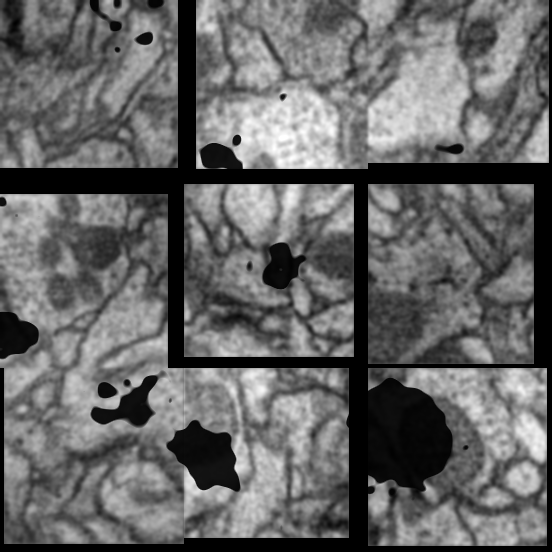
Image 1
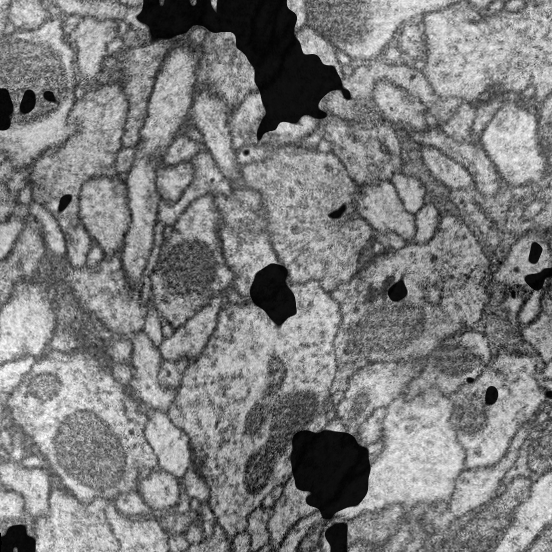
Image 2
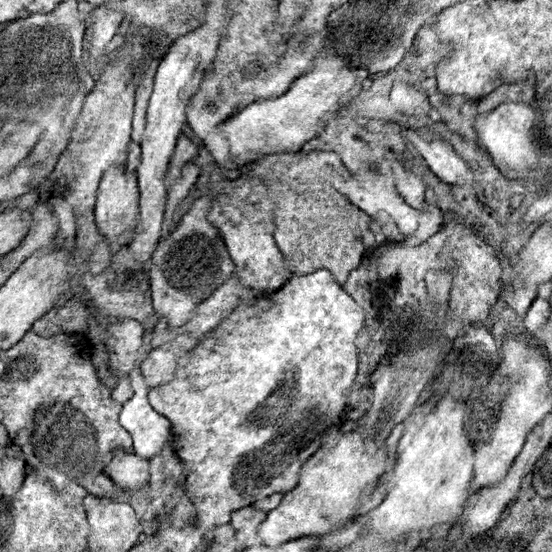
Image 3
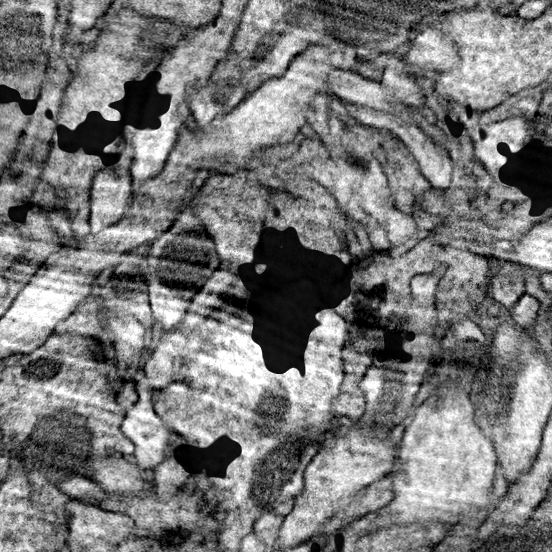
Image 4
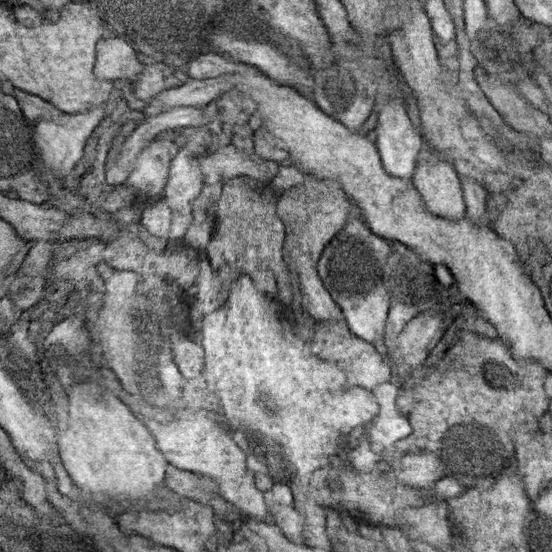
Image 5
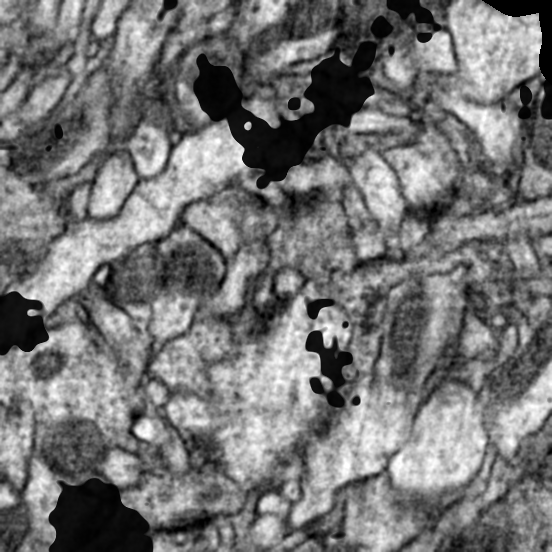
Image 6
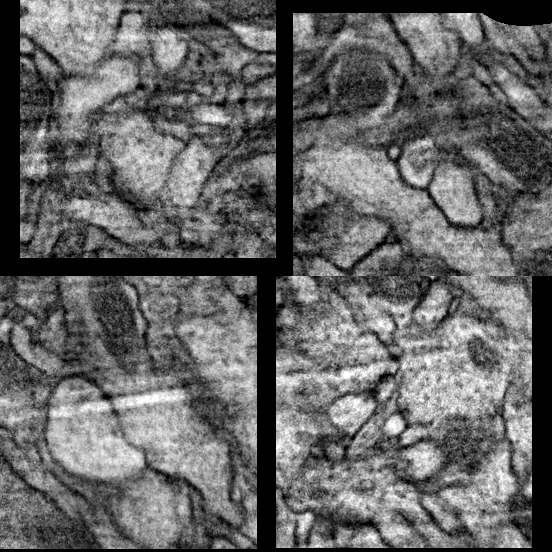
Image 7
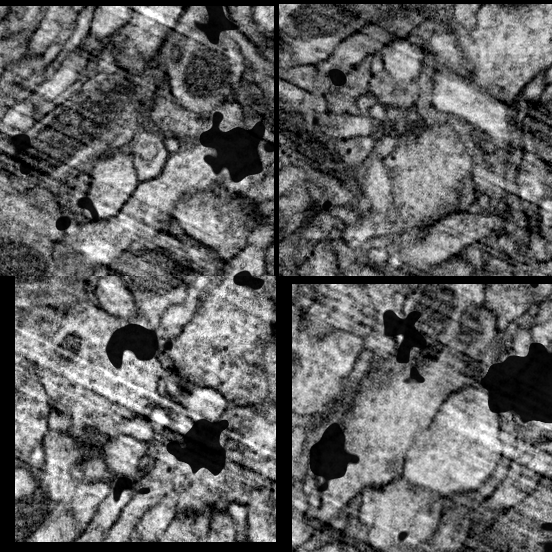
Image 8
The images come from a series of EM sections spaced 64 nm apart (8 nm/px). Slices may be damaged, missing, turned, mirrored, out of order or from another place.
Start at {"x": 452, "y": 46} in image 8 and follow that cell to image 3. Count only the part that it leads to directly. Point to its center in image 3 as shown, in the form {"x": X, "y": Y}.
{"x": 431, "y": 53}

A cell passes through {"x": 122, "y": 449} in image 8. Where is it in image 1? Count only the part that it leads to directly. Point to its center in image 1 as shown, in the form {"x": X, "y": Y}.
{"x": 525, "y": 479}

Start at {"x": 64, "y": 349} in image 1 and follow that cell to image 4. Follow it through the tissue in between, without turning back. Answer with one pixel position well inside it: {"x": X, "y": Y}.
{"x": 267, "y": 526}

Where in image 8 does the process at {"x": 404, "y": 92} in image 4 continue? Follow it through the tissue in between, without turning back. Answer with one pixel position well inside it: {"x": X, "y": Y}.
{"x": 404, "y": 58}

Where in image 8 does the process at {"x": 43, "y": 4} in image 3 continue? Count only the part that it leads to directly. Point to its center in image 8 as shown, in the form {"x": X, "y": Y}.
{"x": 60, "y": 22}

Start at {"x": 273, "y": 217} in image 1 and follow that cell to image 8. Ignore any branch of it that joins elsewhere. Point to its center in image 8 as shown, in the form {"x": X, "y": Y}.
{"x": 114, "y": 179}

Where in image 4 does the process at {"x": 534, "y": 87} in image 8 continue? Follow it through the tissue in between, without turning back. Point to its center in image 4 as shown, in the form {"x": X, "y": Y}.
{"x": 525, "y": 105}

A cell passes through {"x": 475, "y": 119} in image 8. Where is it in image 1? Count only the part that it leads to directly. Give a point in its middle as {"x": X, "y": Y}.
{"x": 167, "y": 521}

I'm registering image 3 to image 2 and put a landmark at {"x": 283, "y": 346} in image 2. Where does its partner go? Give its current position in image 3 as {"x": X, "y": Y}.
{"x": 297, "y": 344}

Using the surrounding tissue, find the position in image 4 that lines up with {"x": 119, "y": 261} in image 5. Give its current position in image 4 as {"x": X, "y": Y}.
{"x": 429, "y": 264}

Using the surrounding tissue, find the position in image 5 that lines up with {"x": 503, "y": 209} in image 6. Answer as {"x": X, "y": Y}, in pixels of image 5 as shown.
{"x": 66, "y": 210}

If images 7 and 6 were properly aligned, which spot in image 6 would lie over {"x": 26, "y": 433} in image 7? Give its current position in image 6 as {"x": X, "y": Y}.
{"x": 505, "y": 440}

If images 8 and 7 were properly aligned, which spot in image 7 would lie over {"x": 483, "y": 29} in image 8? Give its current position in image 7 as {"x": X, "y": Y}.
{"x": 92, "y": 4}

